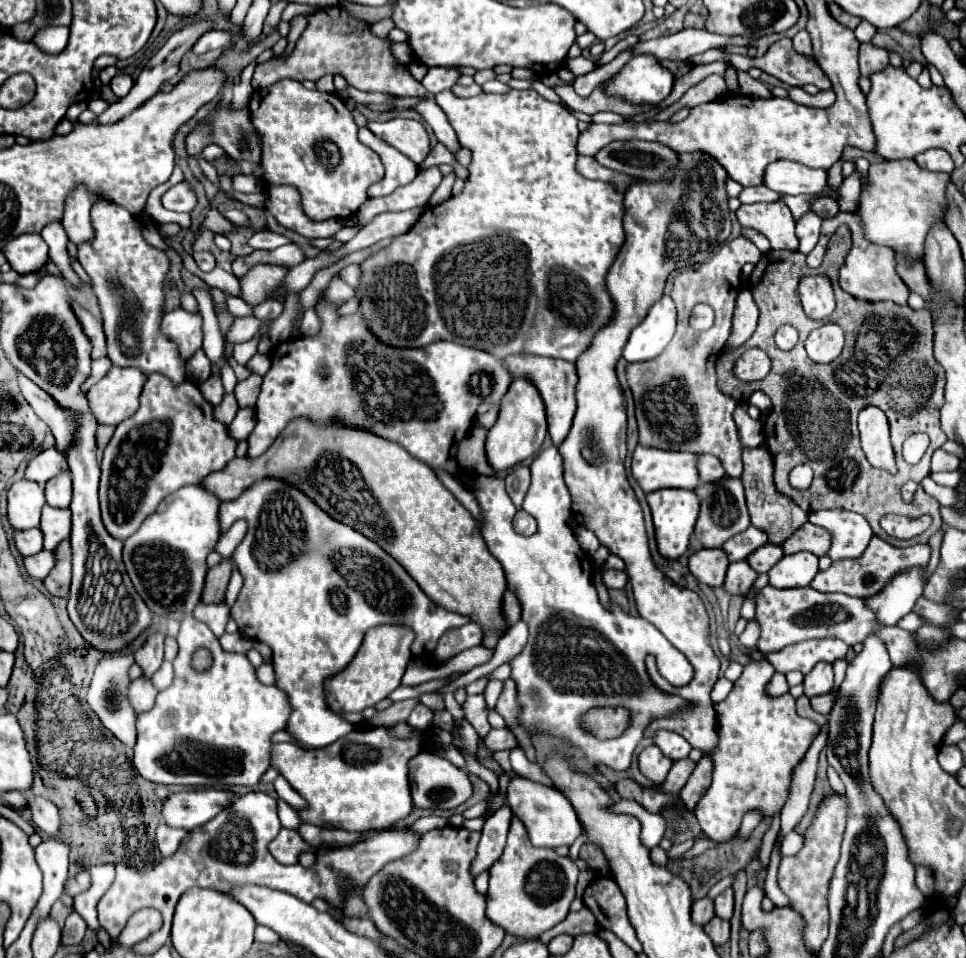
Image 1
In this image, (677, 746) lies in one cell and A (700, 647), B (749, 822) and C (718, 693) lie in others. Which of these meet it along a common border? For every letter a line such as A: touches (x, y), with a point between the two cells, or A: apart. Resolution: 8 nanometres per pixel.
A: touches (675, 732)
B: apart
C: apart

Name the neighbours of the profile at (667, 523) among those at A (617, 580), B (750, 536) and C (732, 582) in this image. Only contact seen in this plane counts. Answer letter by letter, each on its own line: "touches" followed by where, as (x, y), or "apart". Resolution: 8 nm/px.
A: apart
B: apart
C: apart

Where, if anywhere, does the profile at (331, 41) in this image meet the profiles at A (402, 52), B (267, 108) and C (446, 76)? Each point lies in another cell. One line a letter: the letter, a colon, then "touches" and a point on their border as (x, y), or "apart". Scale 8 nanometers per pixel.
A: touches (394, 56)
B: touches (278, 80)
C: touches (424, 87)

